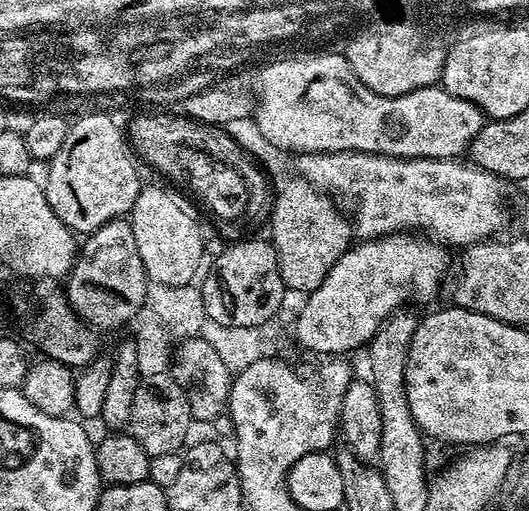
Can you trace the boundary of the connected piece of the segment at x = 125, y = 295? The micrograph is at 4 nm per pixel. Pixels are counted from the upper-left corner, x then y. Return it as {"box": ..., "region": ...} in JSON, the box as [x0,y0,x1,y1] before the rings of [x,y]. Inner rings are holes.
{"box":[66,218,149,330],"region":[[[124,218],[115,219],[87,235],[69,271],[69,280],[66,297],[88,325],[108,330],[129,323],[143,306],[149,288],[131,223]]]}

